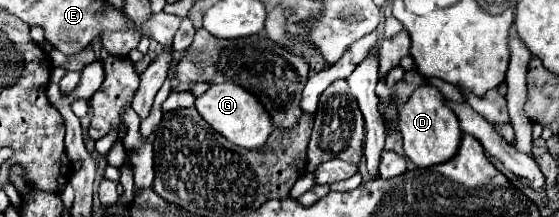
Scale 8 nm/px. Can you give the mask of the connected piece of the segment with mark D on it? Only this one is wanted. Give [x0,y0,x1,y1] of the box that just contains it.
[398,84,462,168]

